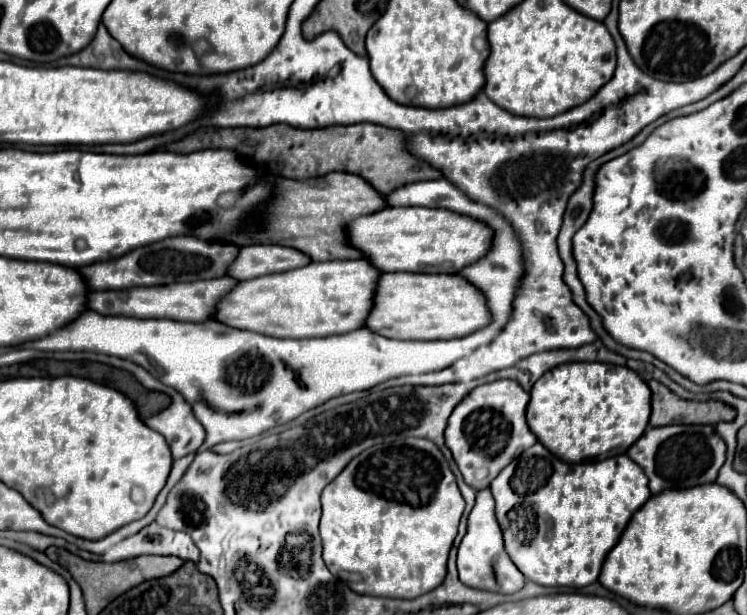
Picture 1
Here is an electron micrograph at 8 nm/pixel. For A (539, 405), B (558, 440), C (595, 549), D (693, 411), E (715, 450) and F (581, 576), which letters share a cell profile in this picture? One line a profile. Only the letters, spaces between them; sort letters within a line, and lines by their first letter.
A B
C F
D
E

